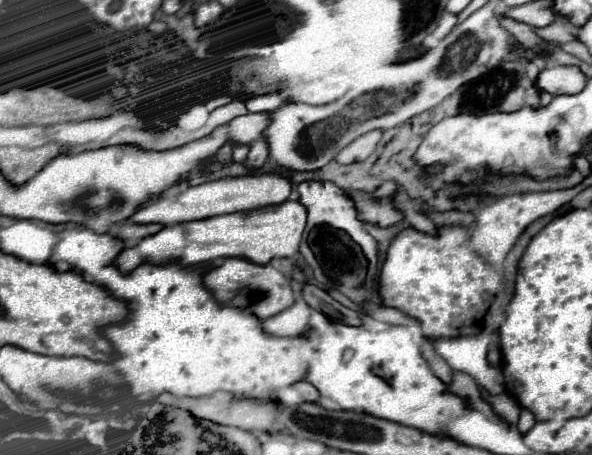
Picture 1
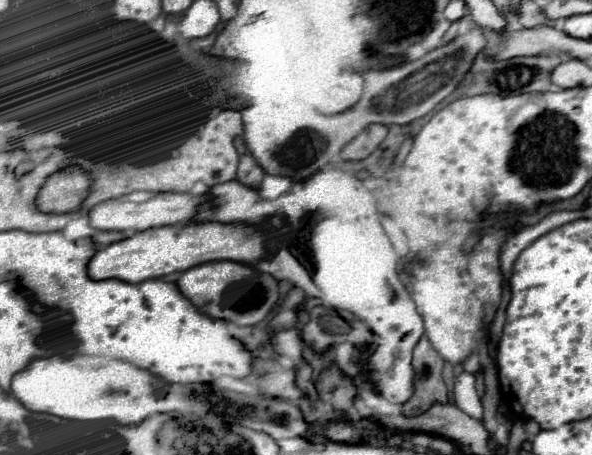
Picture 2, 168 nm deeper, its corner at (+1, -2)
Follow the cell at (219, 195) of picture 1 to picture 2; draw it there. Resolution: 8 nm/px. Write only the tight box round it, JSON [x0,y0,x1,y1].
[89,192,207,232]

